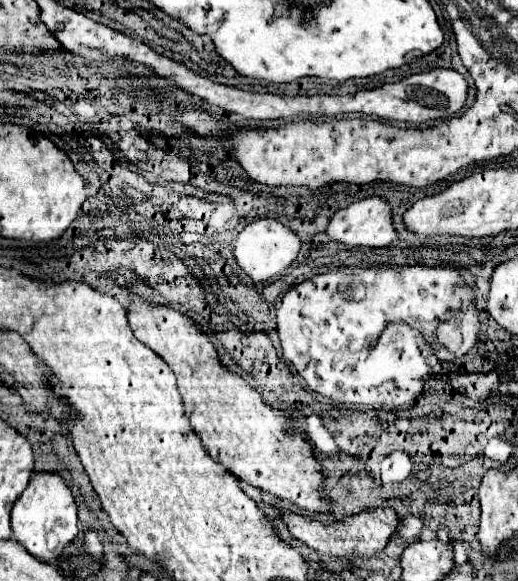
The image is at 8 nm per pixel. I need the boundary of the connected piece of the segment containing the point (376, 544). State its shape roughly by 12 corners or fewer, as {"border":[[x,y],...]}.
{"border":[[392,508],[326,526],[282,512],[290,534],[318,554],[382,554],[400,524]]}

